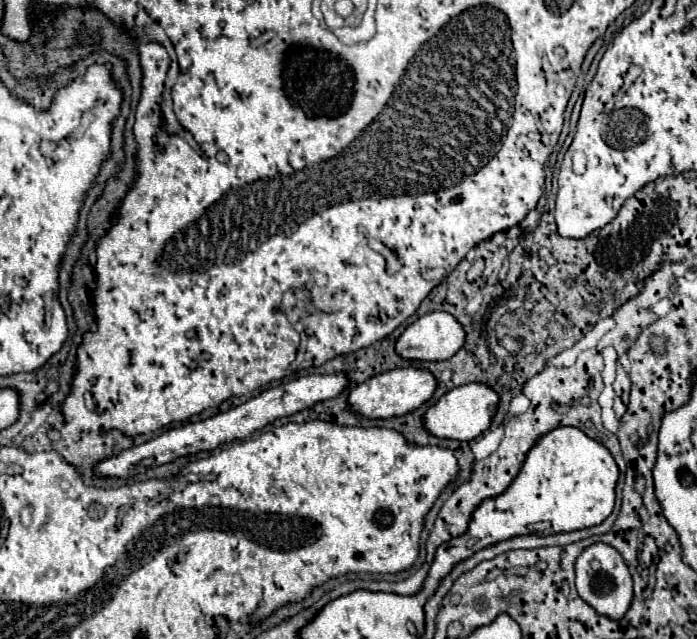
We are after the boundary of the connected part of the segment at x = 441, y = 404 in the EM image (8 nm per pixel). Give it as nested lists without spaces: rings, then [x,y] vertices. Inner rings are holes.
[[[482,383],[460,385],[460,387],[454,387],[452,391],[448,391],[446,395],[442,395],[440,401],[436,405],[432,405],[424,413],[422,425],[428,427],[428,433],[438,437],[438,439],[472,441],[482,431],[486,431],[490,427],[490,421],[492,421],[492,415],[496,411],[496,405],[498,405],[498,395],[490,387],[486,387]]]

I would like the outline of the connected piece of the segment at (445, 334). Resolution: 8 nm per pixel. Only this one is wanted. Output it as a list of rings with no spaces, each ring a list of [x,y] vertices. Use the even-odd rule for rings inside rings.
[[[432,311],[404,329],[396,341],[396,353],[408,361],[444,361],[464,345],[464,335],[450,313]]]

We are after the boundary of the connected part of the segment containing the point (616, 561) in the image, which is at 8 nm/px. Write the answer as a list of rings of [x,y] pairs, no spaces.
[[[592,543],[576,559],[576,589],[578,589],[578,595],[588,605],[592,605],[598,613],[602,613],[610,619],[622,619],[632,601],[630,571],[628,571],[622,555],[606,543]]]

